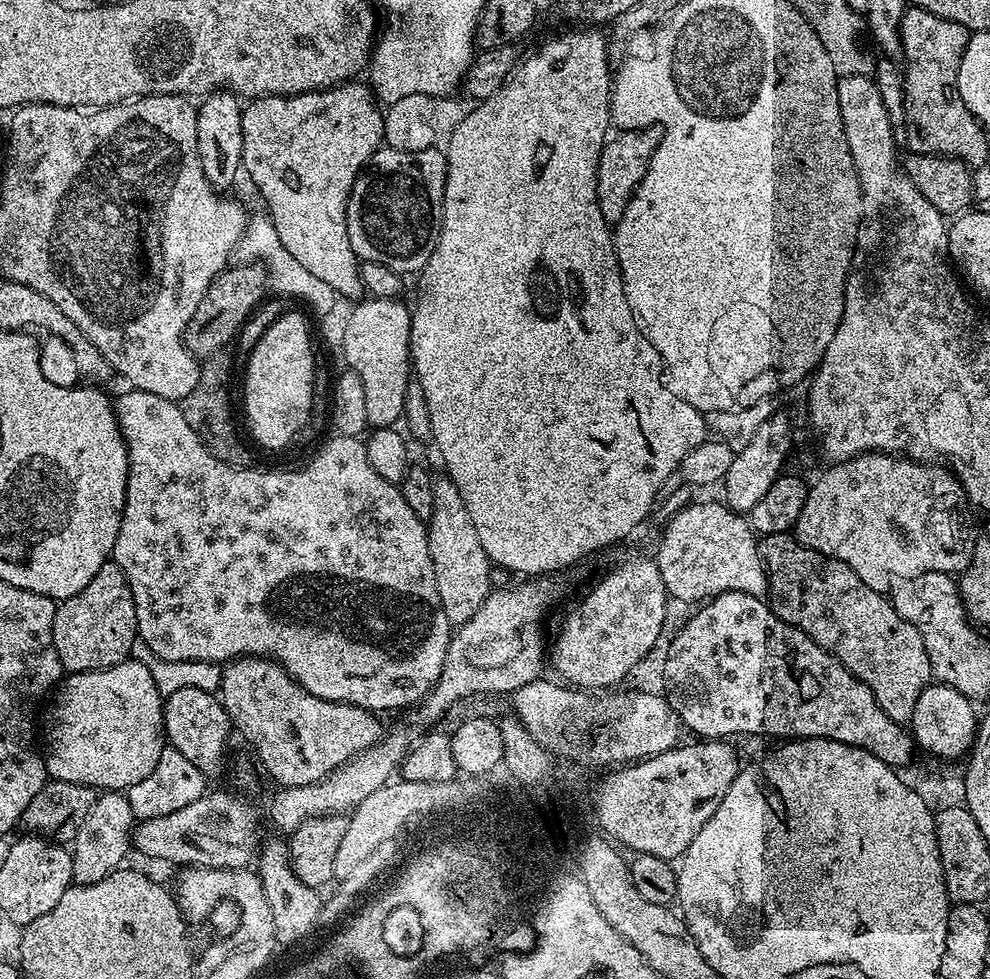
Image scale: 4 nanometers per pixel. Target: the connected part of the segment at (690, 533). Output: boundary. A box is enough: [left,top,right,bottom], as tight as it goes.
[654,504,768,602]

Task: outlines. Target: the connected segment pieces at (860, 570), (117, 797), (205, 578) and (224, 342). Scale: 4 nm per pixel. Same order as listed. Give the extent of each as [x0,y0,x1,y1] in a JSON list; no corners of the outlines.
[[794,450,973,593],[70,790,135,885],[111,391,454,714],[182,262,267,361]]

